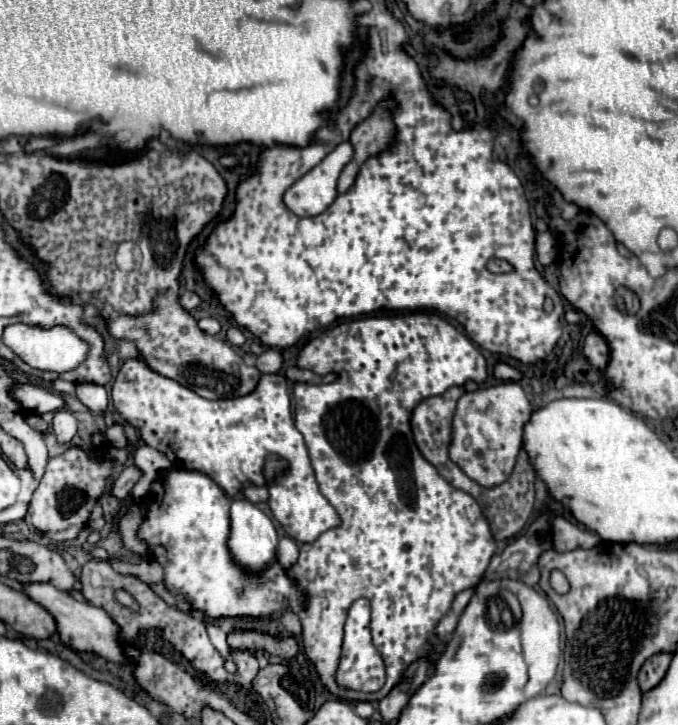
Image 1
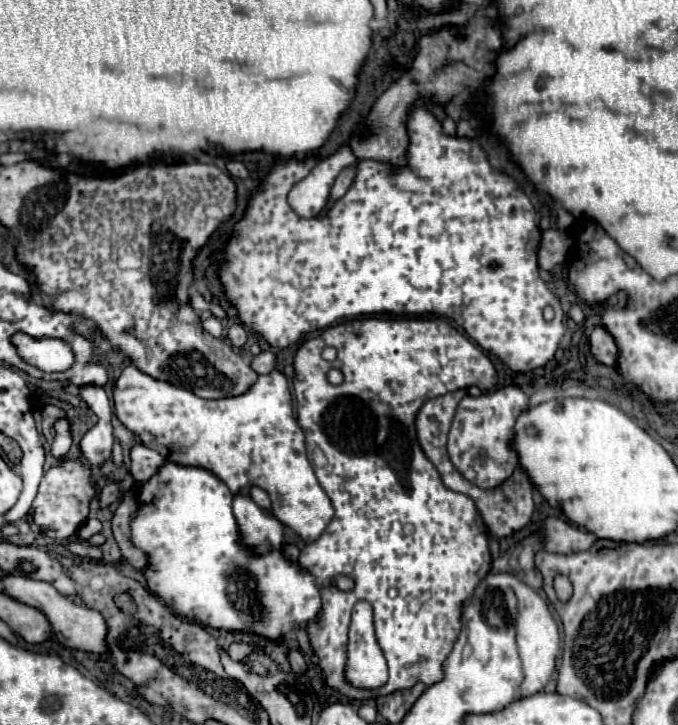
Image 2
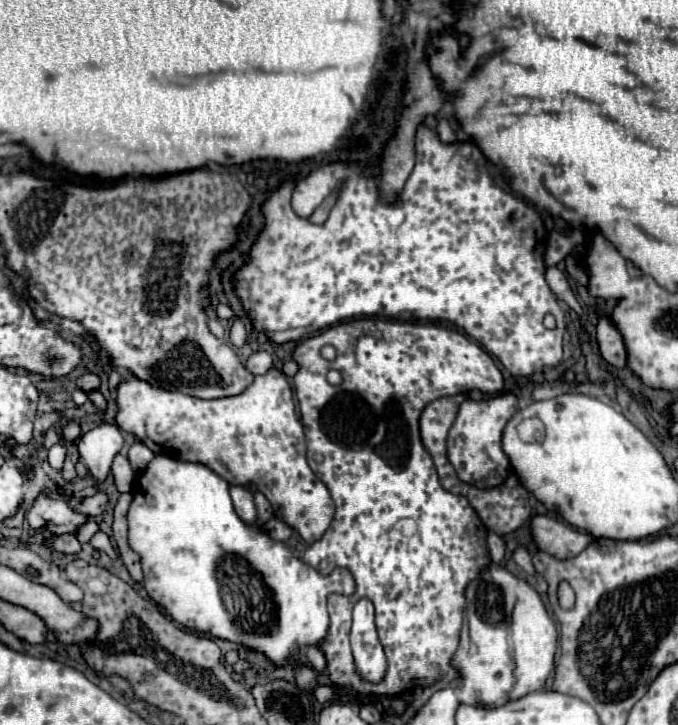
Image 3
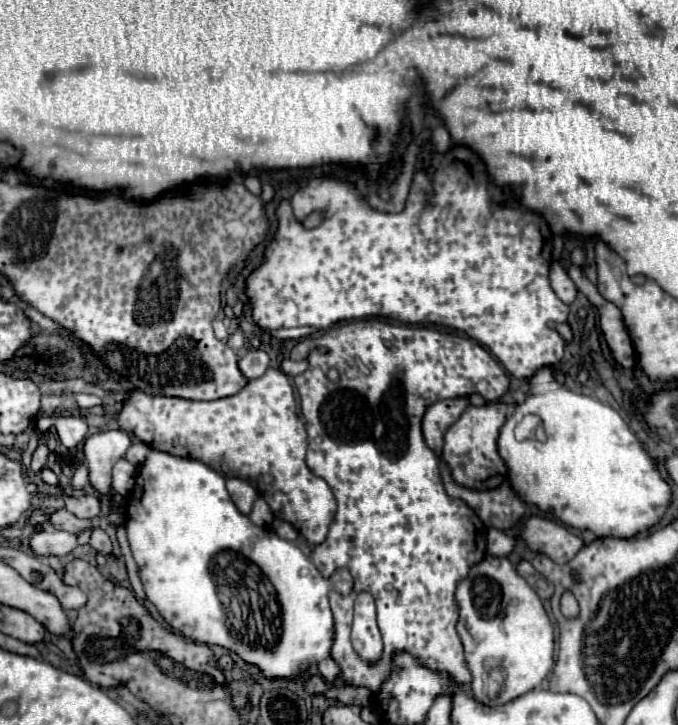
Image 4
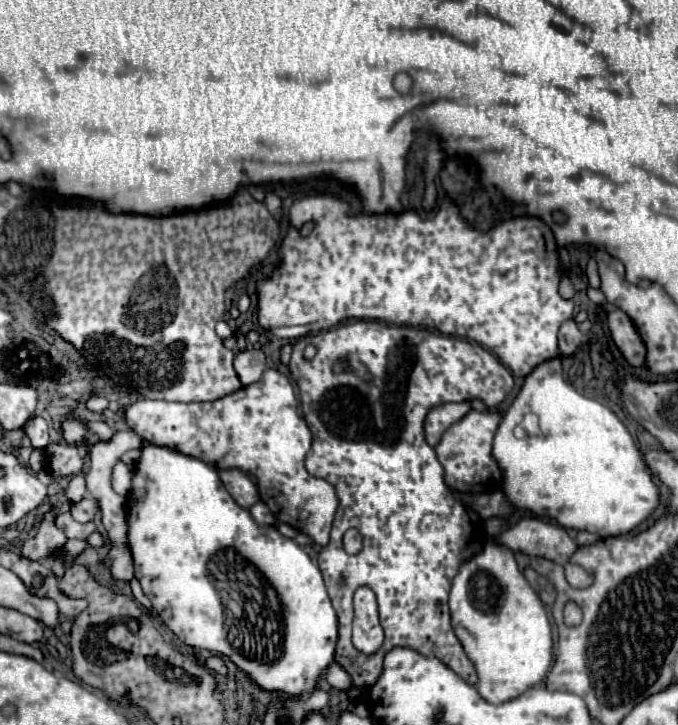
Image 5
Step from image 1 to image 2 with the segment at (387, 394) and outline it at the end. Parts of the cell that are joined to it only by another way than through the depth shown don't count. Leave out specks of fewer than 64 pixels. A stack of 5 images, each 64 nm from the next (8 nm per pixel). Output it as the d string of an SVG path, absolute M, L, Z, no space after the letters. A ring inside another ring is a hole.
M360 318L330 326L320 336L306 340L296 352L294 368L298 424L306 434L308 458L320 486L336 510L336 516L324 534L316 542L304 546L298 564L300 568L308 568L320 584L332 584L338 574L346 574L354 580L354 588L350 592L342 592L334 584L332 588L324 588L324 620L320 620L320 628L316 628L316 624L306 628L310 646L320 660L318 666L324 672L326 684L352 700L374 700L402 688L412 688L418 680L430 686L444 676L442 662L458 638L462 602L472 596L476 584L490 572L492 556L488 546L490 534L474 500L444 486L438 470L416 442L414 418L420 406L430 398L468 386L484 390L494 388L494 366L478 345L446 320ZM326 346L336 348L338 356L334 362L322 358L322 350ZM330 368L338 368L344 374L344 382L340 386L332 386L326 380L326 372ZM316 448L324 454L326 466L316 466ZM404 524L412 524L412 534L404 534ZM360 600L370 602L374 608L376 640L388 662L390 678L378 690L360 690L344 680L350 612Z

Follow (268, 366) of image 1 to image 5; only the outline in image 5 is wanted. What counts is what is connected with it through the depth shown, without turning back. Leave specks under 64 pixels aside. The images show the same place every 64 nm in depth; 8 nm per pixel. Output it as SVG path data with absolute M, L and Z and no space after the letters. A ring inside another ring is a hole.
M244 350L234 358L234 368L244 386L256 382L266 370L266 356L262 350Z

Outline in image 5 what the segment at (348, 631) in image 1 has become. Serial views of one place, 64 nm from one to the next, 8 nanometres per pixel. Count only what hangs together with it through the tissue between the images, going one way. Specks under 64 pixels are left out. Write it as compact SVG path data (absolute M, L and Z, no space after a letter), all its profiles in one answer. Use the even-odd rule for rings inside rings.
M362 586L354 594L354 628L352 644L362 654L374 654L380 650L384 630L378 622L378 604L374 592Z

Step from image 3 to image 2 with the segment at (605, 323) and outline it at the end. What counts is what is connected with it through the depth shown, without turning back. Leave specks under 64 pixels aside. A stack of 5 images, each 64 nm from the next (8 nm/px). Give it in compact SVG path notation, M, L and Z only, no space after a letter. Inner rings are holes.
M596 326L590 334L590 352L592 356L604 364L604 366L616 366L616 358L618 358L618 346L614 342L614 338L602 328Z

